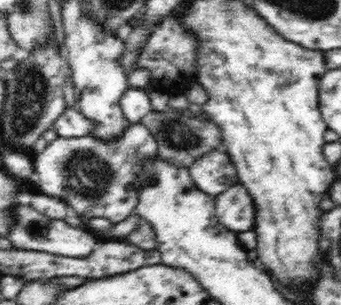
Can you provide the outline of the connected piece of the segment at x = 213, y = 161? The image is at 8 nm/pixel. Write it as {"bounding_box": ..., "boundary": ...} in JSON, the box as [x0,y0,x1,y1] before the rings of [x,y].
{"bounding_box":[189,149,239,196],"boundary":[[[223,149],[205,153],[190,165],[189,171],[194,186],[214,196],[239,183],[236,169]]]}

